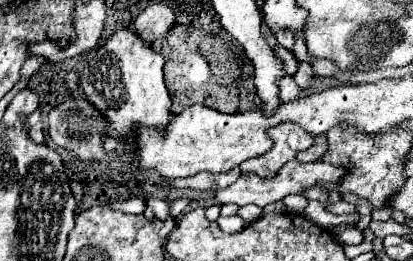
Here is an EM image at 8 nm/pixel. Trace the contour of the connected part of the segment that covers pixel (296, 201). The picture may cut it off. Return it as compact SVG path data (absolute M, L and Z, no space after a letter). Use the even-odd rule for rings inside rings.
M299 195L286 196L282 201L287 211L294 214L302 214L308 205L308 200L304 196Z

